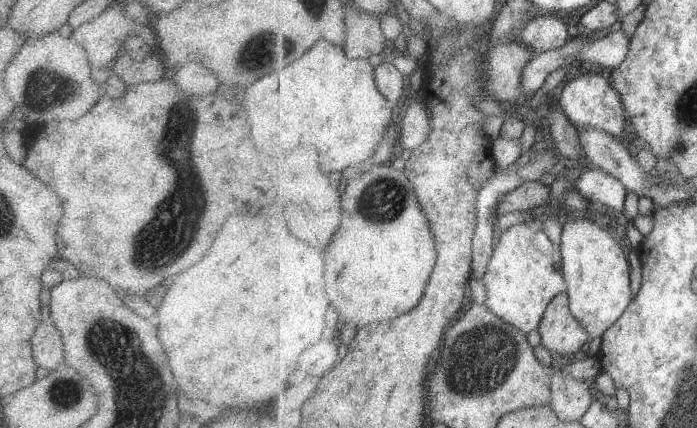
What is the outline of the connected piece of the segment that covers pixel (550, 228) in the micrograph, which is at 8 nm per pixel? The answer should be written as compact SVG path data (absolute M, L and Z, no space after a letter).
M541 215L507 228L500 235L484 273L487 308L527 334L538 330L555 296L567 292L562 256L564 225L556 220L552 215Z

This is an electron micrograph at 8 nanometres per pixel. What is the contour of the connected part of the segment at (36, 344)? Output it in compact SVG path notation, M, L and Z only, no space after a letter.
M41 321L37 325L31 336L31 350L39 368L54 371L64 364L61 336L51 322Z

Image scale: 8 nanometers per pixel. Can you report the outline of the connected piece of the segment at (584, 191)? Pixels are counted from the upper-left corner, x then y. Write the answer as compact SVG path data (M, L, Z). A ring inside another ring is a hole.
M589 166L575 182L577 190L585 199L591 202L605 204L612 211L625 210L627 187L620 178L608 173L605 169Z

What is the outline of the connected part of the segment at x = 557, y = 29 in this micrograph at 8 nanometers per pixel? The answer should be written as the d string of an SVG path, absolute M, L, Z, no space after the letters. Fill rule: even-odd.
M542 13L528 19L527 25L517 41L531 46L538 53L563 48L567 44L569 32L563 20L555 18L554 13Z

